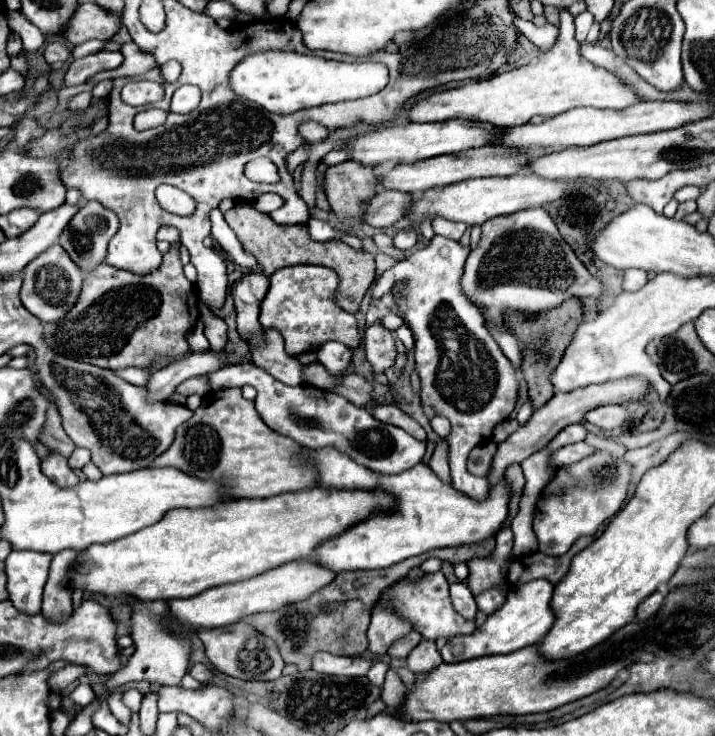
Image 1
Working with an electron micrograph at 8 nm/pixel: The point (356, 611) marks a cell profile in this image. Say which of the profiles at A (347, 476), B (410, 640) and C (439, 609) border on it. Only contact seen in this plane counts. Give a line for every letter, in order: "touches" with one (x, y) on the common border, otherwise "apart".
A: touches (371, 569)
B: apart
C: touches (388, 586)

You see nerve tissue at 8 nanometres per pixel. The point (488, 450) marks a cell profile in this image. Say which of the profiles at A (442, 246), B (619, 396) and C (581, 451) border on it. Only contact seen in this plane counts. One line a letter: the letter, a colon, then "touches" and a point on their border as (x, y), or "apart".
A: touches (468, 458)
B: touches (492, 461)
C: apart

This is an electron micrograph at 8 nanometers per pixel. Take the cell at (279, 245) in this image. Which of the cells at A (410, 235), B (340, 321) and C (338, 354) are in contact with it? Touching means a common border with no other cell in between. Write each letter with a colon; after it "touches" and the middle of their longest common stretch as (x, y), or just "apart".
A: apart
B: touches (321, 266)
C: apart

